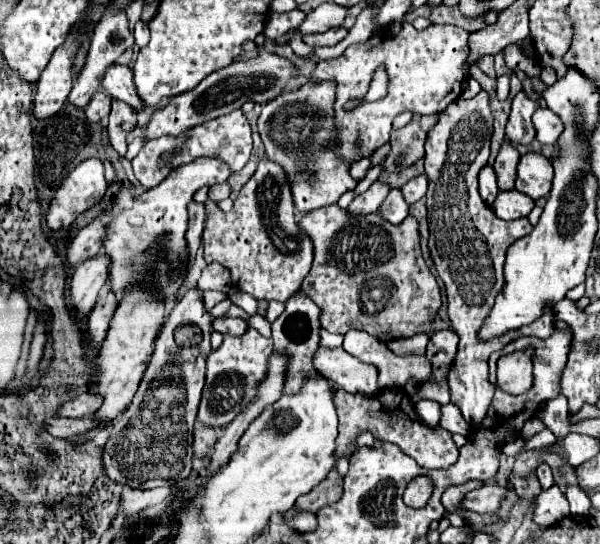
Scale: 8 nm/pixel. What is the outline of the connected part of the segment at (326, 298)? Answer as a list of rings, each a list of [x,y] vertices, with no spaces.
[[[337,203],[321,207],[321,211],[311,211],[297,221],[299,229],[313,243],[313,267],[305,277],[301,291],[313,299],[321,309],[321,327],[329,333],[341,333],[353,329],[367,331],[379,341],[393,341],[401,337],[411,337],[417,333],[433,331],[433,317],[441,307],[441,289],[431,275],[419,247],[419,223],[413,215],[405,217],[403,223],[393,225],[383,215],[349,215]]]

